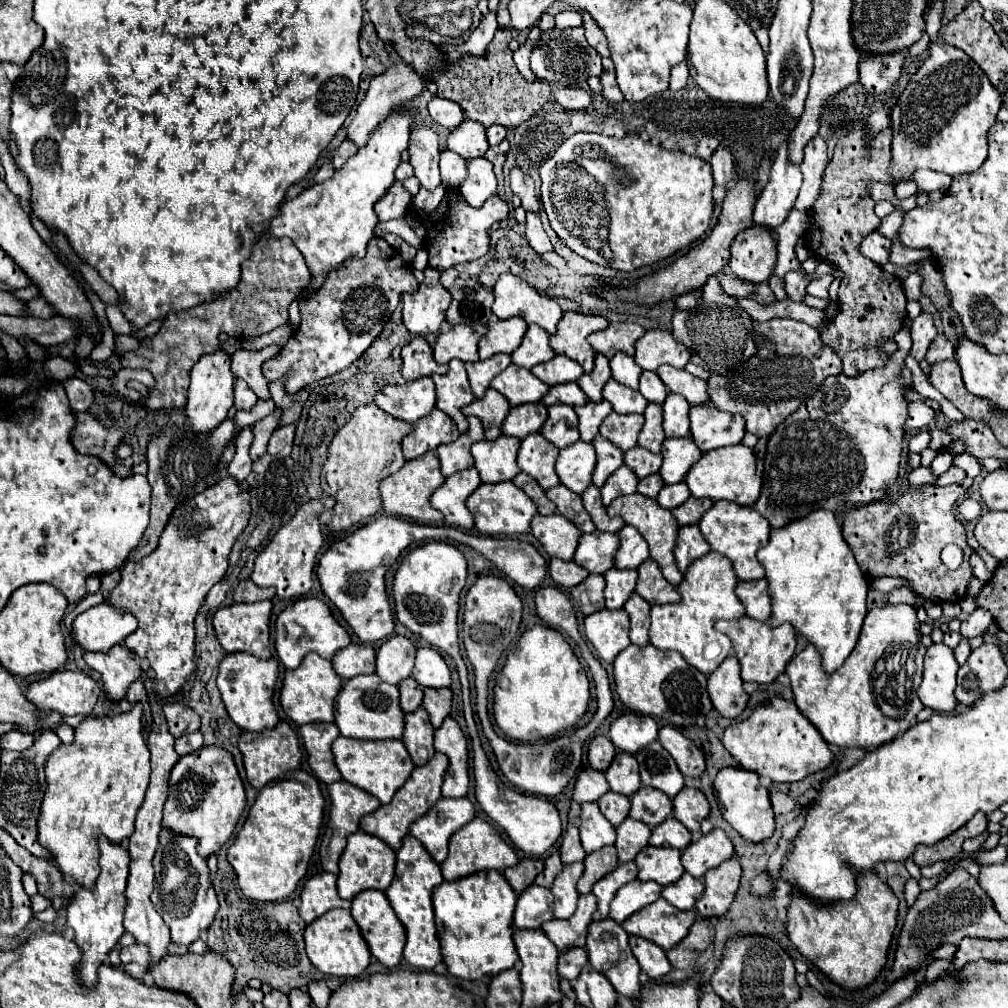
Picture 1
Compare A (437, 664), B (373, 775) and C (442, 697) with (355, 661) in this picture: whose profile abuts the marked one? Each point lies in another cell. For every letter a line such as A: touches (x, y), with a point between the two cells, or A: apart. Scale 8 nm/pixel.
A: apart
B: apart
C: apart

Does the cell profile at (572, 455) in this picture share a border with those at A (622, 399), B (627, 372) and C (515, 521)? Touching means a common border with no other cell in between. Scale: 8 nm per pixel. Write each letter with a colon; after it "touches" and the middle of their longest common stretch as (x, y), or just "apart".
A: apart
B: apart
C: apart

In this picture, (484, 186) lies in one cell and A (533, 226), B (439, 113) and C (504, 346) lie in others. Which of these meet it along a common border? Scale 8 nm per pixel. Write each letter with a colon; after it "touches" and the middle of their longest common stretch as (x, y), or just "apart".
A: apart
B: apart
C: apart

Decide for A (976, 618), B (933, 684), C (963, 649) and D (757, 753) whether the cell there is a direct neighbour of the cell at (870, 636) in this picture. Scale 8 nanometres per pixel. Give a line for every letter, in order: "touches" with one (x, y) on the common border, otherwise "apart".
A: apart
B: touches (921, 680)
C: apart
D: touches (812, 724)

